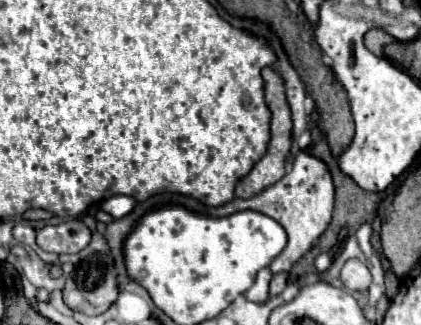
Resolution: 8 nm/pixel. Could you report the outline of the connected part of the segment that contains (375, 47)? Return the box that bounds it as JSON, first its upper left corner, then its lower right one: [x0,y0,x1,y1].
[364,29,394,55]

